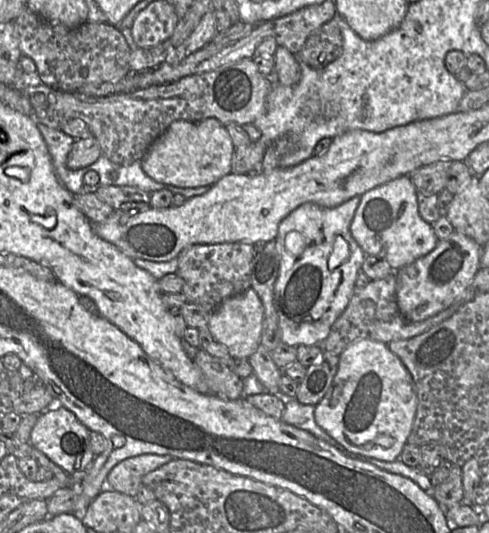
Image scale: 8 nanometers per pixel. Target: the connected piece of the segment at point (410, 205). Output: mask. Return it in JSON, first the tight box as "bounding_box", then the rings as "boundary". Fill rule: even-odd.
{"bounding_box":[350,176,439,273],"boundary":[[[410,176],[377,186],[361,195],[350,224],[350,233],[365,255],[385,260],[395,273],[430,253],[439,242],[432,225],[419,214],[416,193]]]}

